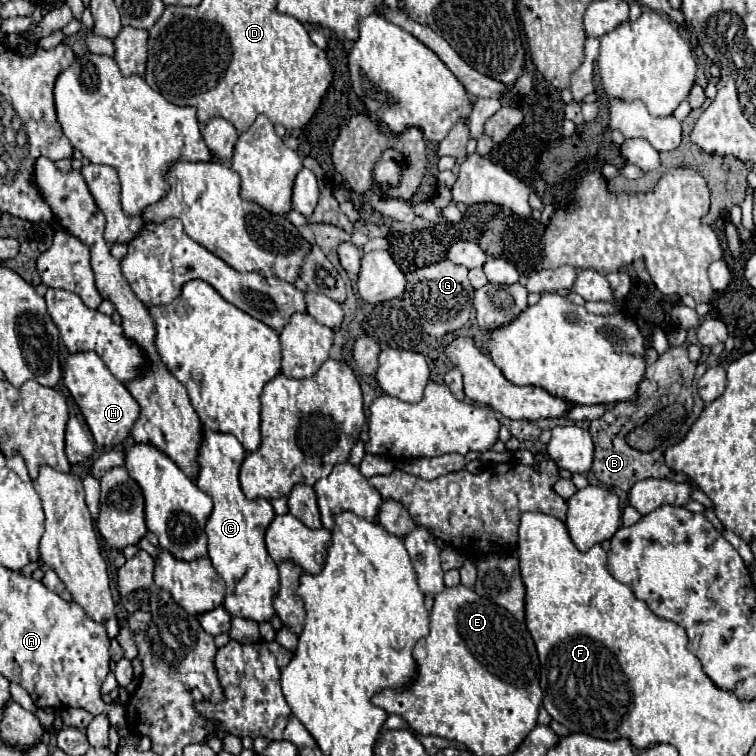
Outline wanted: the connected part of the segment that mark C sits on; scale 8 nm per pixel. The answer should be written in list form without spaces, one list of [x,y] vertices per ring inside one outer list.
[[[204,430],[204,442],[198,456],[200,474],[198,474],[196,486],[202,492],[210,494],[214,500],[214,512],[206,524],[208,556],[216,572],[226,582],[224,608],[230,612],[230,616],[240,616],[240,618],[262,624],[272,620],[274,616],[272,600],[276,592],[280,590],[276,562],[270,558],[264,544],[266,528],[270,526],[276,514],[268,500],[264,498],[248,500],[242,494],[242,488],[238,482],[238,470],[242,466],[244,456],[246,456],[246,450],[232,434]]]

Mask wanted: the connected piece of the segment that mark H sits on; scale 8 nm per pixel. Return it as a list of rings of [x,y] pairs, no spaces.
[[[96,352],[70,354],[64,368],[64,384],[74,396],[76,404],[80,406],[80,412],[86,418],[86,424],[96,444],[104,446],[106,450],[120,448],[130,436],[130,430],[140,416],[140,406],[126,390],[126,386],[112,376],[112,372],[106,368],[100,356]]]

